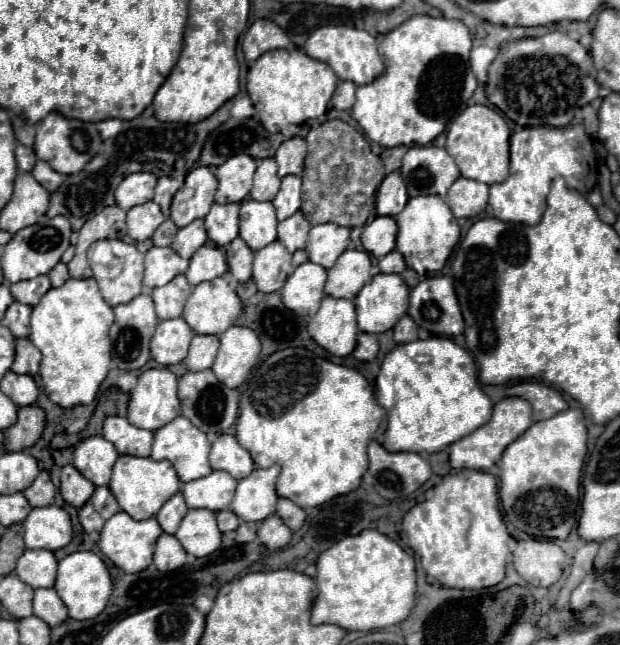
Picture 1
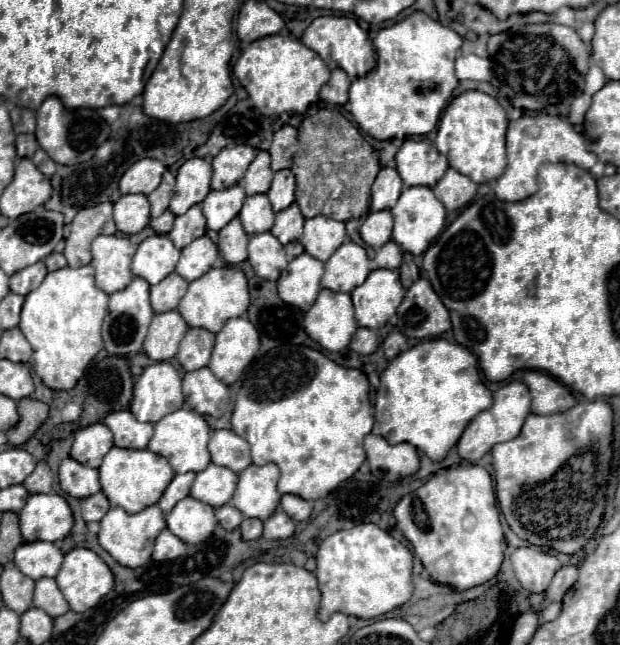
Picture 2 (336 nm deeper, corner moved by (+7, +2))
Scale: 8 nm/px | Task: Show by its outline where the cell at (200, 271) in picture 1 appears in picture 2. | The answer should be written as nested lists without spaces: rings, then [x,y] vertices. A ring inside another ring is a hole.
[[[203,235],[189,243],[187,247],[183,247],[175,271],[181,277],[185,277],[185,281],[195,281],[215,265],[217,257],[219,257],[217,245],[207,235]]]

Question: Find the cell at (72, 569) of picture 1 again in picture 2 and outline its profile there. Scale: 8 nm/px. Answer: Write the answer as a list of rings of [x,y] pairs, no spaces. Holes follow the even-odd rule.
[[[77,547],[65,555],[55,581],[69,607],[77,613],[95,607],[113,589],[111,569],[95,551],[85,547]]]

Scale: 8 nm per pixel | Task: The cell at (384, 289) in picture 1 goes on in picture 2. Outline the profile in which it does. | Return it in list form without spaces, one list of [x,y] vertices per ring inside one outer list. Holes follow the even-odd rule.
[[[375,269],[369,273],[363,285],[353,289],[355,319],[359,327],[379,329],[389,317],[395,315],[397,305],[403,301],[405,289],[399,281],[399,273],[391,269]]]

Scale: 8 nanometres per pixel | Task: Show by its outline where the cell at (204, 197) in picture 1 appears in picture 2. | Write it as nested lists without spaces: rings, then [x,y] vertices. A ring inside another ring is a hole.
[[[201,157],[187,159],[177,171],[177,187],[169,209],[183,215],[189,207],[201,203],[211,191],[211,165]]]

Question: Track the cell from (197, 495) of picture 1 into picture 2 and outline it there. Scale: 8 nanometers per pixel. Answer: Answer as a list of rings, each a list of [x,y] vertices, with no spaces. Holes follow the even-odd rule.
[[[211,463],[207,469],[197,473],[191,485],[191,497],[205,501],[211,507],[221,507],[231,501],[237,487],[237,473],[227,467]]]

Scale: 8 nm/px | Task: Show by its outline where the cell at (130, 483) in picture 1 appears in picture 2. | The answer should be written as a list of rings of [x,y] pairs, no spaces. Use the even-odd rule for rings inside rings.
[[[113,447],[103,457],[103,463],[99,467],[101,489],[107,495],[109,503],[125,509],[127,513],[139,513],[141,509],[155,505],[161,499],[161,495],[167,489],[173,475],[175,475],[175,471],[171,469],[169,461],[157,453],[151,453],[149,449],[135,451],[135,449]]]

